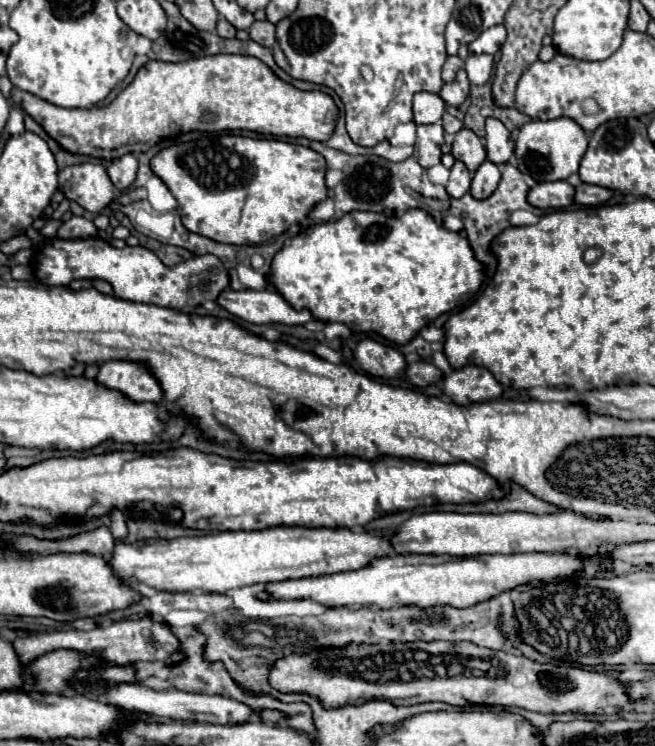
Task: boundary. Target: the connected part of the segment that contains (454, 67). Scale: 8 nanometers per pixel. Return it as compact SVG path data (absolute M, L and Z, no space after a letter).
M457 55L447 57L447 61L445 61L445 65L443 65L443 81L445 81L445 83L451 83L451 81L453 81L453 75L455 75L461 67L463 67L463 61L461 61Z

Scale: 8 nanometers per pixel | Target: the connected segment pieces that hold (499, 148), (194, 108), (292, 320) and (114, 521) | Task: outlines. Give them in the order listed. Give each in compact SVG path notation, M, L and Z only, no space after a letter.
M487 119L485 129L487 129L487 137L485 137L487 159L495 165L505 165L515 151L515 141L511 139L511 133L497 119Z
M211 55L201 59L189 59L183 63L163 63L147 61L131 85L127 85L113 103L107 107L91 109L63 109L51 105L31 93L13 89L11 95L17 95L17 101L43 129L45 133L59 143L61 149L75 155L91 155L97 159L119 159L125 153L133 153L137 145L155 145L161 139L173 137L177 133L189 131L255 131L261 135L273 137L307 137L315 141L327 141L335 129L337 107L333 99L321 91L299 91L293 85L275 77L275 73L255 57L247 55Z
M225 289L217 297L217 305L249 323L303 325L313 319L309 311L295 311L277 291L269 291L269 289L265 291Z
M115 509L115 511L111 513L111 533L113 533L113 537L115 537L117 541L123 541L123 539L127 537L125 515L123 515L119 509Z

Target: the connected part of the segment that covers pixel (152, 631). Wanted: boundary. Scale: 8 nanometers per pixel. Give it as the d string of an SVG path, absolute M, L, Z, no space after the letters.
M127 619L111 623L109 627L95 627L93 631L55 631L55 633L43 633L33 635L27 639L17 639L15 651L23 665L31 663L35 657L55 651L55 649L73 649L79 653L99 655L103 661L115 663L115 665L129 665L137 661L165 661L171 655L179 653L179 639L173 635L171 627L167 623L151 621L151 619Z

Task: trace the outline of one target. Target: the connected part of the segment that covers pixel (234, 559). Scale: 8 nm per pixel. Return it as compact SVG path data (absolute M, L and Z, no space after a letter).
M279 525L261 531L217 531L171 541L149 539L149 545L143 547L117 543L115 551L111 553L111 567L115 575L127 583L145 583L161 591L205 589L209 593L227 593L229 589L277 583L281 579L303 579L331 575L337 571L357 571L357 567L365 567L373 555L393 553L381 535L385 533Z

